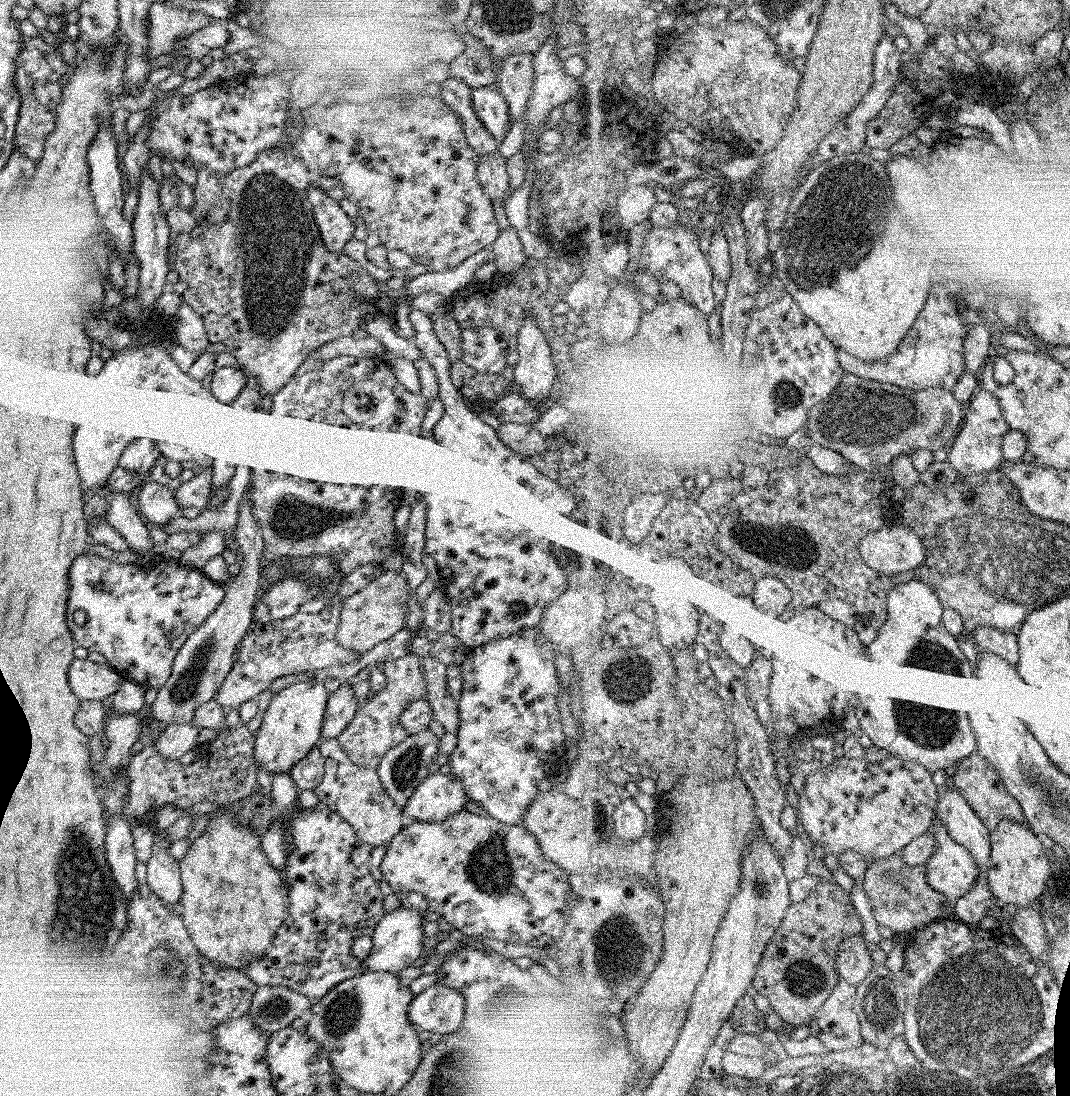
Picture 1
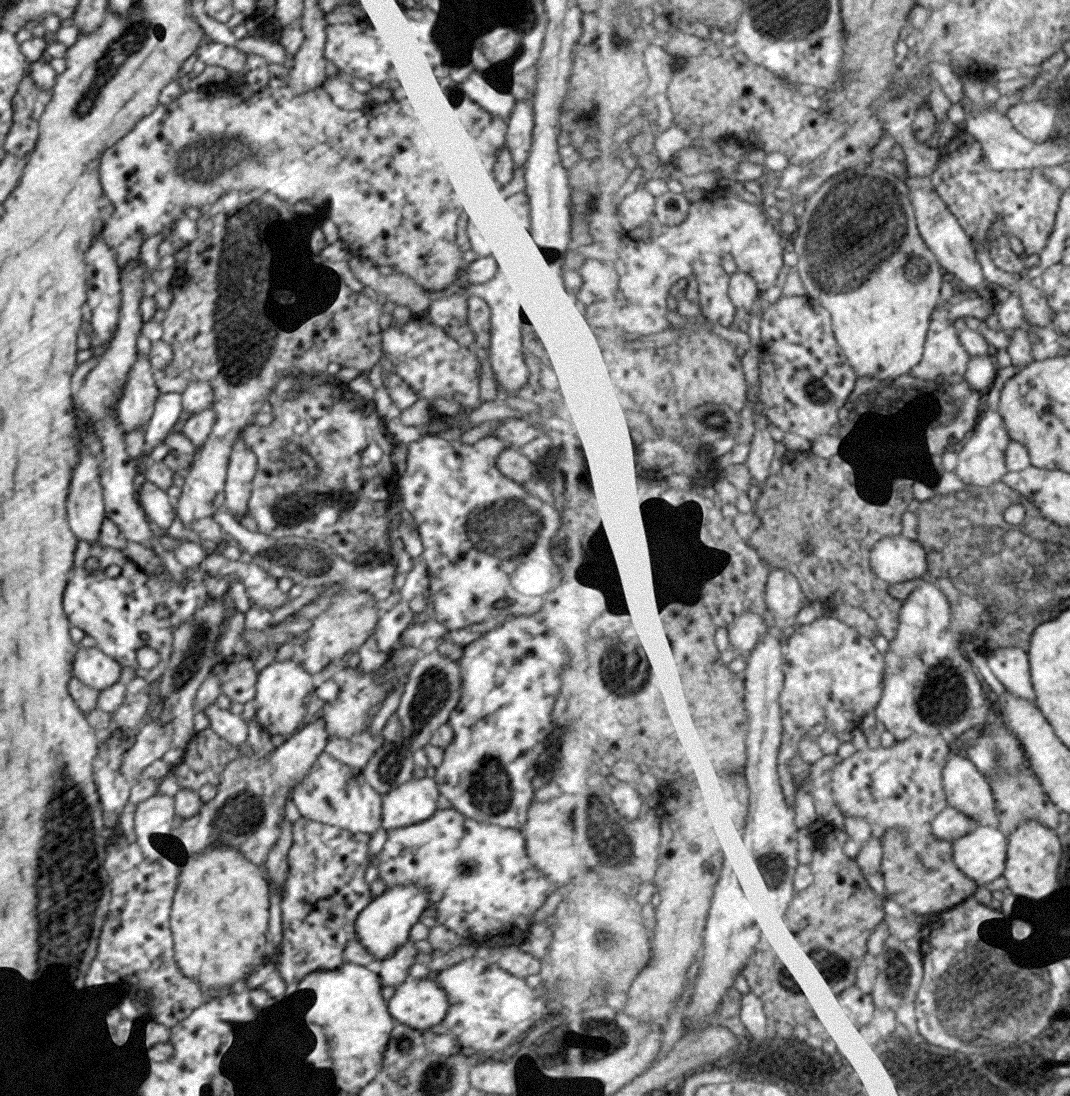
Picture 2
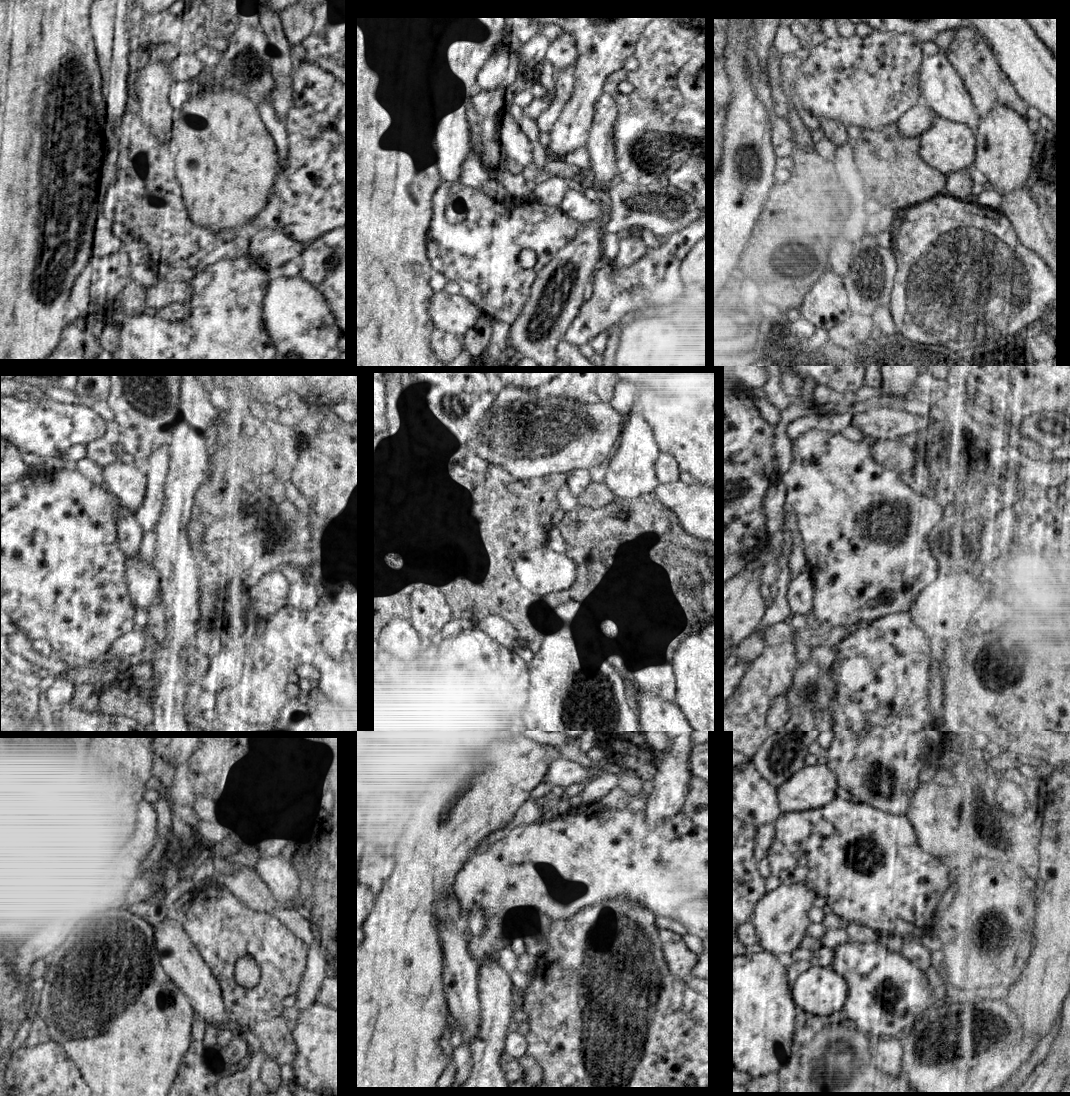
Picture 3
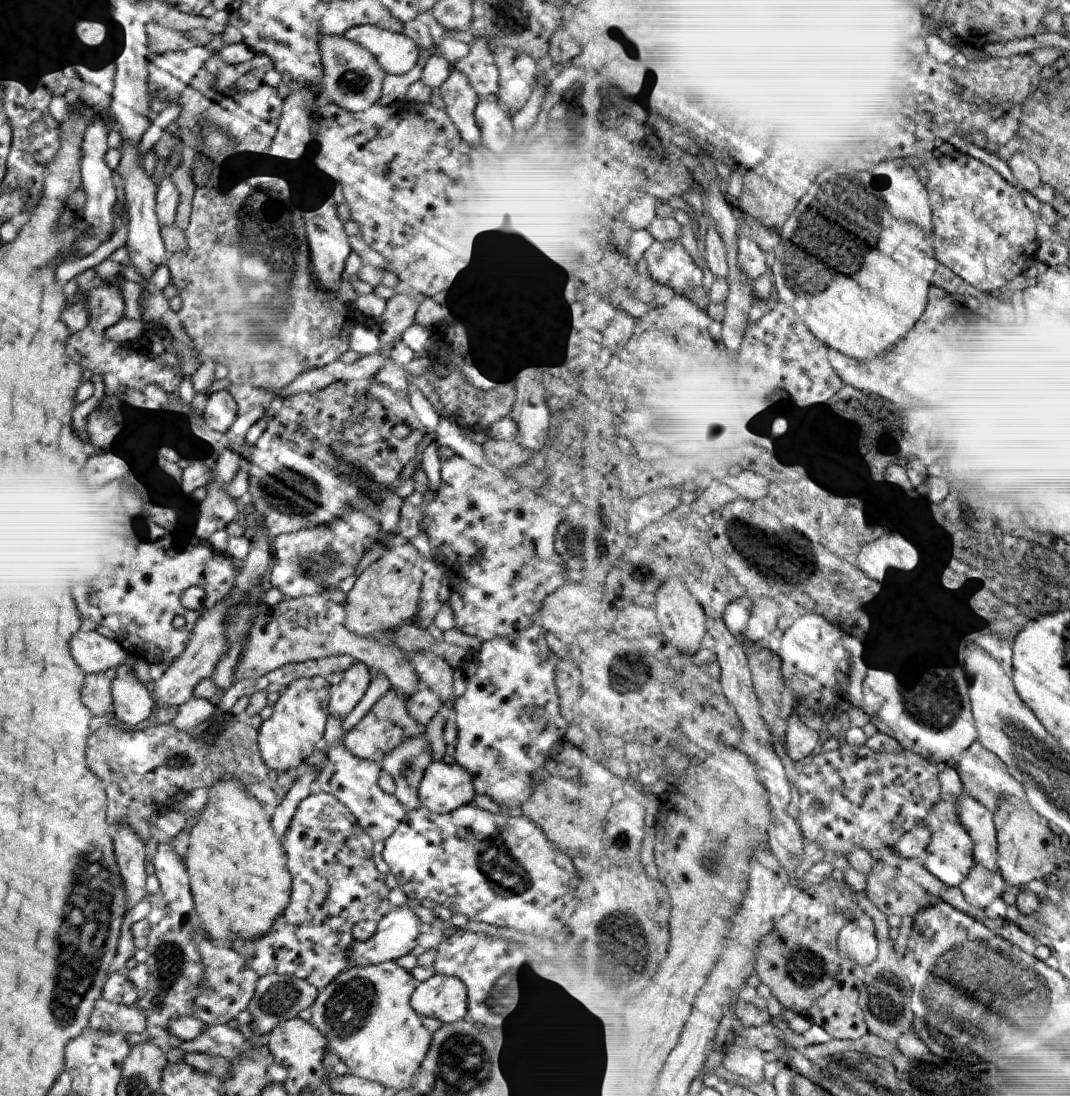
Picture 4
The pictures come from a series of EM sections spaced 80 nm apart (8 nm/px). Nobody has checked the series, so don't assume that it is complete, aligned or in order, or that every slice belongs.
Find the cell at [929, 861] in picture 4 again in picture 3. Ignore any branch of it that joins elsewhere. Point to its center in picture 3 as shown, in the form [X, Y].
[950, 148]

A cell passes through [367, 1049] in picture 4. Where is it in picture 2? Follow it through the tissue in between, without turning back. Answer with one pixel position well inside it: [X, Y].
[347, 1004]

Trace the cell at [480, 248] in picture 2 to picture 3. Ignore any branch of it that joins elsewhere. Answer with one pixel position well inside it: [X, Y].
[142, 580]

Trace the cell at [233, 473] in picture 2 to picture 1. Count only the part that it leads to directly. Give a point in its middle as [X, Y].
[202, 662]

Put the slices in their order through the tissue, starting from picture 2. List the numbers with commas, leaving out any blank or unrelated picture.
2, 3, 1, 4

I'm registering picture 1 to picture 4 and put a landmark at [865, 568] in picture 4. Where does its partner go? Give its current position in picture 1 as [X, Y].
[869, 556]

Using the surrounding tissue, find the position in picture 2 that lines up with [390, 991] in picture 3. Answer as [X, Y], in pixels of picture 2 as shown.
[30, 274]

